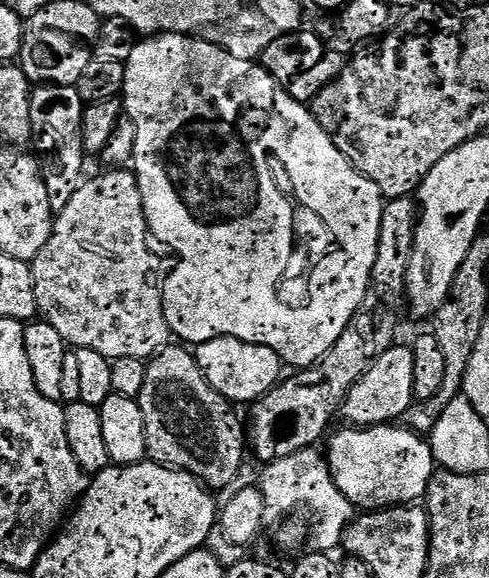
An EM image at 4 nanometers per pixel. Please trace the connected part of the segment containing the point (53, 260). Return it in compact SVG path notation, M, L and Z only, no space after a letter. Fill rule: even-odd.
M111 167L107 173L88 176L73 199L54 214L51 234L30 262L38 316L56 329L57 335L75 349L97 351L108 359L142 357L150 359L172 344L173 334L163 310L165 281L159 278L159 257L151 250L143 200L134 172Z

